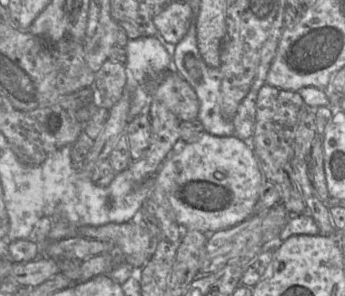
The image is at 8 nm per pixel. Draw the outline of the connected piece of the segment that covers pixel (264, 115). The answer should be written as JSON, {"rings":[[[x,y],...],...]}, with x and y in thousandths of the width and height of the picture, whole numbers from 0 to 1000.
{"rings":[[[768,280],[745,321],[739,432],[730,470],[722,476],[768,605],[794,622],[814,666],[812,686],[843,726],[887,716],[884,686],[849,608],[841,541],[852,520],[852,476],[864,429],[893,372],[899,365],[864,311],[826,307]]]}

